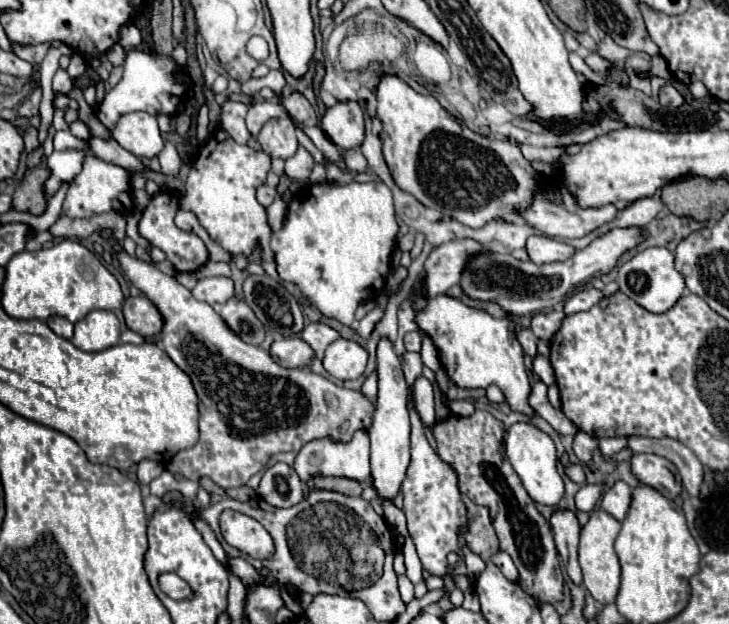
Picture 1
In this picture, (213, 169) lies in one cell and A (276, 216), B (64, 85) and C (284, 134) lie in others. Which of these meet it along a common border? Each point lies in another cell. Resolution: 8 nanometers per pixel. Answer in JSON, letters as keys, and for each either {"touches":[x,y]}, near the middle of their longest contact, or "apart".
{"A":{"touches":[267,220]},"B":"apart","C":{"touches":[266,153]}}

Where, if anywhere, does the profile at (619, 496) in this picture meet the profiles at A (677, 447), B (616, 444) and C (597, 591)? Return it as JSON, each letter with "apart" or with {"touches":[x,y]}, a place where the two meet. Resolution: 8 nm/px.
{"A":"apart","B":"apart","C":{"touches":[609,513]}}

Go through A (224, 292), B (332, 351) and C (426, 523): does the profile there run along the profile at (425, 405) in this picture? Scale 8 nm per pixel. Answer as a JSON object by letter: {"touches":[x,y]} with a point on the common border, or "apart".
{"A":"apart","B":"apart","C":{"touches":[419,415]}}

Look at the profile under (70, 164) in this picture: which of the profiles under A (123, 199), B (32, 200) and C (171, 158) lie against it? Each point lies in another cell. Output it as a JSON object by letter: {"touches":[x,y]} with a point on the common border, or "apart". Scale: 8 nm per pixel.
{"A":{"touches":[81,168]},"B":{"touches":[44,181]},"C":"apart"}

